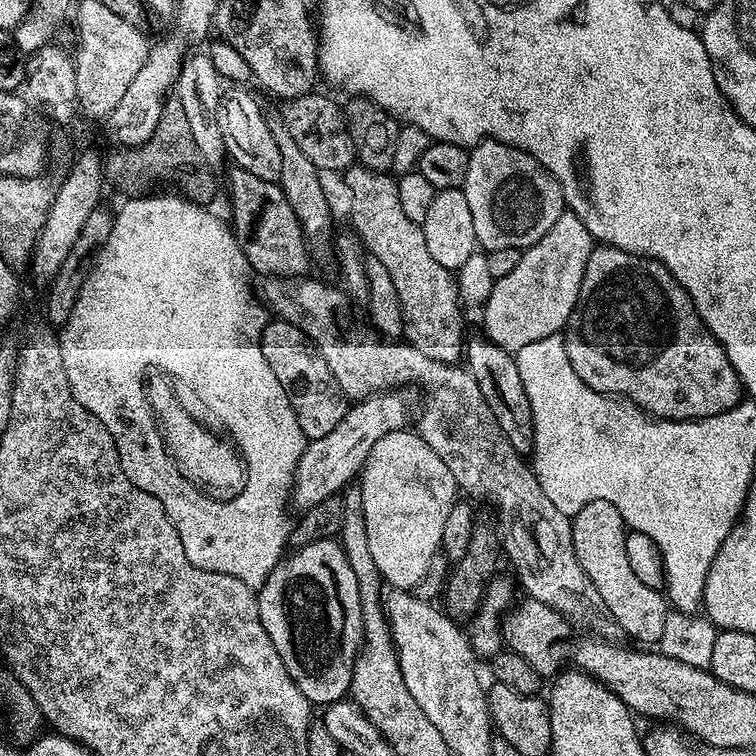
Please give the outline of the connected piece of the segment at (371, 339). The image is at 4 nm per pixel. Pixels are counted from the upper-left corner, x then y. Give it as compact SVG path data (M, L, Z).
M268 278L268 279L265 279L263 281L264 285L262 285L260 288L260 292L258 288L259 299L262 301L263 305L268 309L269 313L271 313L273 317L279 318L281 320L285 320L286 322L290 322L294 326L298 326L298 330L302 330L302 334L306 334L306 338L312 343L312 345L314 345L314 347L316 347L316 349L318 350L318 354L322 354L322 358L326 358L326 366L330 366L330 374L334 374L334 382L338 382L338 386L342 386L342 394L344 396L347 396L349 401L355 402L358 400L367 400L369 396L377 395L385 390L400 390L400 389L403 389L402 387L403 384L425 384L426 387L432 388L432 393L429 394L428 401L425 402L424 409L422 409L420 412L420 421L418 421L417 424L414 424L415 431L419 432L420 437L422 437L424 441L426 442L426 446L430 446L430 450L434 450L434 454L438 454L438 458L442 458L442 462L446 462L446 466L450 470L450 474L454 474L454 478L456 479L457 489L459 489L461 493L469 492L469 494L473 496L473 498L471 497L473 501L489 500L489 502L492 503L494 507L496 507L496 520L494 519L494 524L500 534L500 546L501 546L503 555L505 557L508 555L509 562L512 563L514 567L516 567L517 577L515 576L515 579L518 581L518 584L519 584L518 579L520 579L521 586L524 587L526 591L528 591L525 593L527 593L527 595L531 597L531 599L537 600L538 602L542 602L543 604L545 604L546 606L550 606L554 610L558 610L558 614L562 614L564 616L564 619L571 622L573 625L579 626L579 624L581 624L581 626L584 627L581 629L587 630L589 633L599 636L601 640L615 641L617 637L621 635L621 632L622 632L621 628L618 622L615 620L615 618L611 616L611 612L610 610L607 609L607 606L602 600L601 595L598 594L597 587L594 586L593 582L591 582L590 580L589 575L586 574L586 571L583 570L581 563L578 562L578 555L576 555L575 553L574 542L572 541L572 521L570 517L567 516L566 514L562 514L562 510L558 510L558 506L554 506L554 502L550 502L550 498L546 498L546 490L542 490L542 486L538 482L538 478L536 477L536 473L533 470L532 466L525 460L525 457L522 455L522 453L520 453L518 450L514 450L514 446L510 446L510 438L506 438L506 434L502 434L502 430L500 429L500 427L498 427L498 422L494 419L494 410L490 410L490 405L487 404L486 398L482 398L482 390L478 390L478 382L476 381L476 379L474 379L471 372L468 371L467 367L453 366L451 364L443 364L442 362L438 362L434 358L426 358L426 354L422 354L422 350L418 350L412 344L407 343L407 342L401 342L399 339L396 339L396 338L382 338L380 333L373 330L371 327L365 326L365 328L355 328L356 320L354 317L352 317L352 309L354 308L353 308L353 305L350 303L348 296L346 296L339 287L335 286L335 288L327 288L327 286L324 285L323 282L320 280L308 280L308 279L309 278Z

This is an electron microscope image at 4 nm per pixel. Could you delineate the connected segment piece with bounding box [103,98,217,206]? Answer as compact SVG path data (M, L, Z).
M169 98L165 102L157 129L146 142L136 147L121 147L108 154L103 161L103 171L121 188L124 194L140 194L145 191L147 184L155 180L168 180L175 172L180 172L179 191L192 203L201 206L211 205L216 196L216 175L207 162L202 158L198 145L194 142L194 133L190 131L190 121L182 110L182 102Z

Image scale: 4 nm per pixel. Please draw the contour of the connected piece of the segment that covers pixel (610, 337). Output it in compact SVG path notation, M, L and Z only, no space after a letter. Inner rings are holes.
M607 246L593 247L590 262L586 262L586 274L582 278L580 300L572 312L572 317L568 319L568 327L564 329L562 335L570 364L574 366L574 372L578 374L578 378L586 382L586 386L590 386L595 392L623 398L637 404L643 412L654 414L658 420L701 420L730 410L742 399L742 385L734 366L730 366L730 358L726 358L726 350L718 342L718 338L714 338L712 331L704 325L694 302L686 294L683 286L676 281L674 274L670 274L667 266L650 256L639 256L633 252Z

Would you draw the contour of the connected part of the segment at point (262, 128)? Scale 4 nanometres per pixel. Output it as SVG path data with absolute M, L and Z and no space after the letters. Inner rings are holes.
M232 86L221 95L220 105L216 111L218 130L222 134L225 153L230 157L231 163L237 168L246 170L250 174L258 174L263 180L279 181L282 170L282 154L278 154L278 146L270 134L269 119L260 113L260 104L244 92L243 87Z

